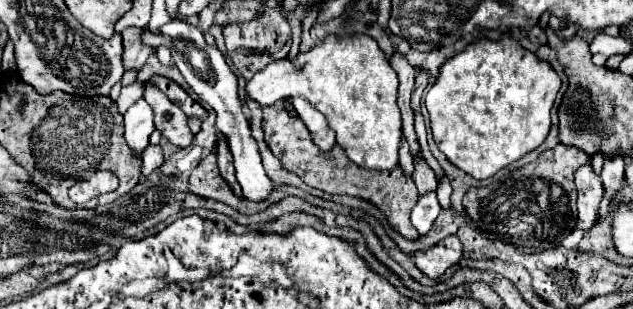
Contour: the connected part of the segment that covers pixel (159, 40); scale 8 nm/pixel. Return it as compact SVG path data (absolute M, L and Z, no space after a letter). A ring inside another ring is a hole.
M181 18L171 20L171 22L175 22L175 28L183 28L183 32L167 32L167 26L169 26L169 24L165 24L165 26L159 30L159 34L153 34L149 28L145 28L143 34L141 34L141 42L143 42L145 46L153 48L153 50L157 50L159 46L167 46L167 48L171 50L173 64L181 70L181 74L183 74L185 82L189 84L189 88L191 88L203 102L207 102L207 104L217 112L217 122L215 122L215 126L217 126L217 130L225 136L227 146L229 146L229 150L231 150L231 154L233 154L235 174L237 174L237 182L239 182L239 186L241 186L241 190L243 190L243 196L245 196L247 200L251 200L251 202L263 202L263 200L267 200L269 194L271 194L271 190L273 190L273 182L267 178L267 174L265 174L265 170L263 170L263 164L261 164L261 156L259 156L257 144L255 144L255 140L251 138L249 122L247 122L247 118L245 118L245 114L243 114L243 104L241 104L239 94L237 94L237 78L235 78L235 74L233 74L231 68L227 66L223 54L221 54L215 46L209 46L209 44L205 42L205 38L203 38L203 34L199 32L199 28L195 28L193 24L189 24L189 22L181 20ZM187 26L191 28L191 32L185 32ZM177 38L187 40L189 44L193 44L195 48L199 48L199 50L205 54L207 66L209 66L207 76L201 76L201 74L187 62L187 58L185 58L181 52L177 52L177 48L175 48L175 40L177 40Z

